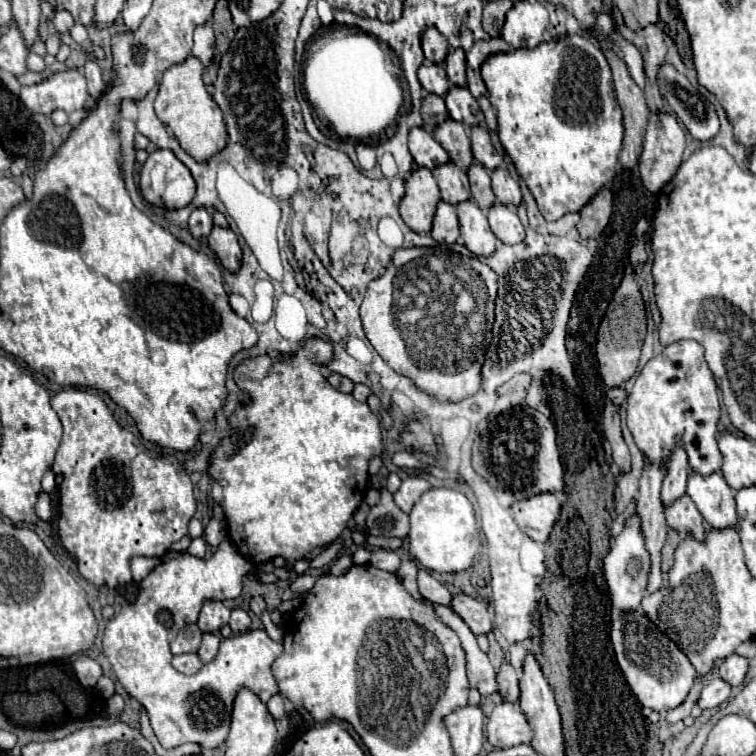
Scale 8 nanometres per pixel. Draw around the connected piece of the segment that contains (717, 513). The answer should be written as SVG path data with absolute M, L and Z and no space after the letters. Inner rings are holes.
M714 471L706 477L690 473L686 495L690 495L710 527L738 525L738 517L734 515L734 489L728 487L722 473Z

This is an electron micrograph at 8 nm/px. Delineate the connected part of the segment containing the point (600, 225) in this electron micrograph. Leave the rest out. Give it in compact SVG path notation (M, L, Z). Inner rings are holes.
M600 189L596 197L580 209L578 231L582 239L596 239L608 225L612 215L612 193L610 189Z

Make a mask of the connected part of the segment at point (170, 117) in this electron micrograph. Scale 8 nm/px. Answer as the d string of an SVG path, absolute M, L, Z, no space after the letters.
M188 55L184 63L172 65L170 69L164 71L154 101L158 119L172 129L182 149L190 153L196 161L206 161L226 147L226 129L222 111L206 91L206 85L202 81L202 69L204 65L194 55Z

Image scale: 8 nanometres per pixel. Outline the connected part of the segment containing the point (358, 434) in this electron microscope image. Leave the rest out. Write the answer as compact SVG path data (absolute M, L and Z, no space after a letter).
M310 339L296 355L288 357L288 359L276 359L276 357L268 357L268 355L262 355L262 357L256 357L256 359L248 359L244 361L240 367L236 367L236 373L234 373L234 379L238 383L240 389L244 389L252 401L248 405L244 405L240 411L236 411L232 417L230 417L230 425L240 431L244 427L254 427L254 435L250 439L250 443L246 443L240 451L236 451L236 443L240 441L240 437L230 437L226 441L222 441L212 457L212 465L208 469L208 475L214 479L214 485L212 485L212 499L222 507L224 515L226 515L226 521L228 521L228 533L230 533L230 541L236 545L236 549L240 551L240 555L244 555L246 559L250 559L254 565L258 563L264 563L264 561L270 561L274 557L282 557L286 561L284 569L290 571L290 567L294 565L296 559L302 559L306 555L312 553L312 549L316 547L322 547L322 545L328 545L332 543L336 537L342 535L342 531L346 529L346 523L348 519L352 517L352 513L356 511L356 507L362 503L364 499L364 493L366 493L366 487L368 487L368 461L372 457L378 457L382 455L382 431L380 431L380 423L378 423L378 417L372 415L372 411L368 409L366 403L360 403L356 401L352 395L348 393L340 393L336 391L328 379L322 375L322 367L326 363L330 363L332 359L332 345L322 341L322 339Z

